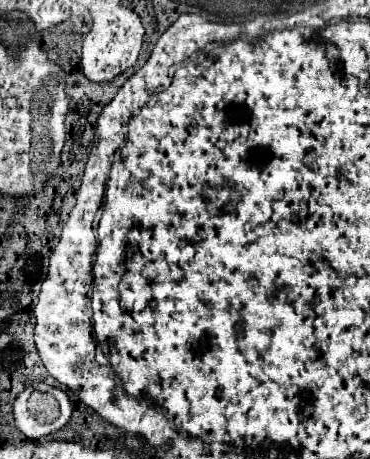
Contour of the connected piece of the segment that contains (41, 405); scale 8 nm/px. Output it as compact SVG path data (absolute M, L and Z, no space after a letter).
M29 386L17 394L13 404L15 424L31 440L39 440L63 428L71 412L73 406L69 396L57 386L49 386L47 390Z

